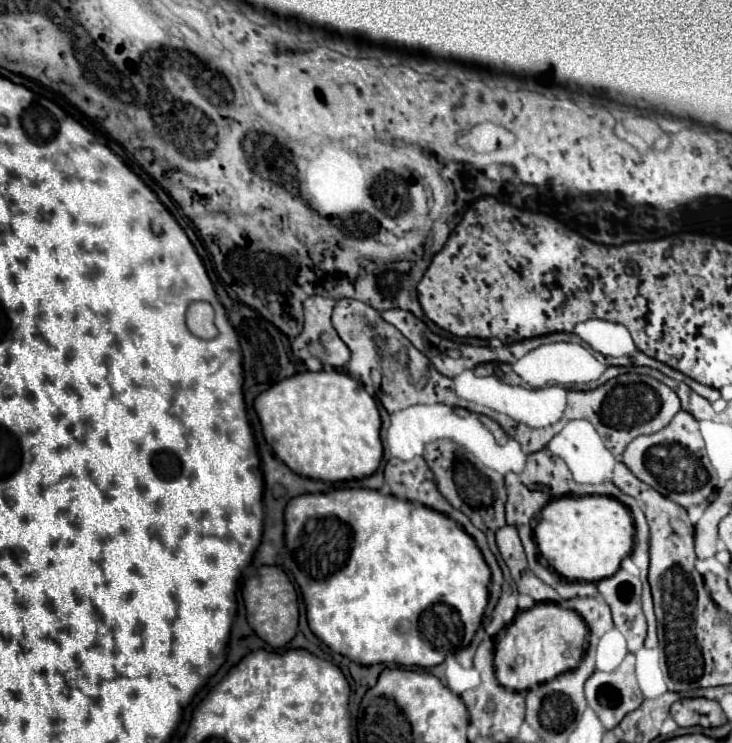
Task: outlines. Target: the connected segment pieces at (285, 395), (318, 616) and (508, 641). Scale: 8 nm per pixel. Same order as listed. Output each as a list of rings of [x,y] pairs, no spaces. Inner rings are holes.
[[[337,370],[293,374],[255,398],[255,412],[275,456],[293,472],[327,482],[371,476],[381,458],[381,418],[373,396]]]
[[[345,488],[345,490],[331,490],[331,492],[319,492],[319,494],[301,494],[291,498],[285,508],[285,544],[291,554],[291,566],[289,566],[291,574],[299,584],[305,600],[307,622],[311,632],[321,642],[325,642],[333,652],[343,654],[353,662],[359,662],[363,666],[381,664],[381,662],[397,662],[401,666],[423,666],[423,668],[437,666],[445,660],[447,654],[455,654],[467,648],[481,624],[487,598],[489,598],[487,586],[489,586],[491,570],[487,568],[475,540],[455,520],[427,506],[413,504],[409,500],[401,500],[397,496],[381,494],[377,490],[367,490],[367,488]]]
[[[537,602],[529,610],[517,612],[513,622],[501,630],[495,642],[495,674],[501,686],[523,692],[543,680],[573,670],[587,648],[587,626],[575,610],[561,608],[555,602]]]

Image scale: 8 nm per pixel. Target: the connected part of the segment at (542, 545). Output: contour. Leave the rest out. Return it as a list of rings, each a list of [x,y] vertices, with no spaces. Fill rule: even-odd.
[[[561,496],[545,504],[535,526],[535,542],[541,556],[567,580],[593,582],[613,576],[621,560],[631,552],[635,538],[629,508],[613,496]]]

